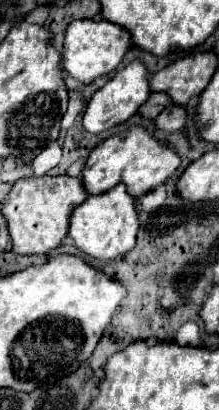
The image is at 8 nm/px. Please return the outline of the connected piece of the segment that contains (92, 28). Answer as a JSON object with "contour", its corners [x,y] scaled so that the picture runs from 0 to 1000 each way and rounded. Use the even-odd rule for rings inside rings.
{"contour":[[[384,44],[384,49],[329,49],[301,68],[301,98],[292,98],[292,122],[283,122],[283,166],[292,176],[311,176],[338,195],[356,195],[365,205],[420,205],[447,185],[484,185],[502,176],[521,176],[539,166],[539,156],[557,151],[566,132],[594,117],[594,83],[493,54],[493,49],[420,49],[420,44]]]}

